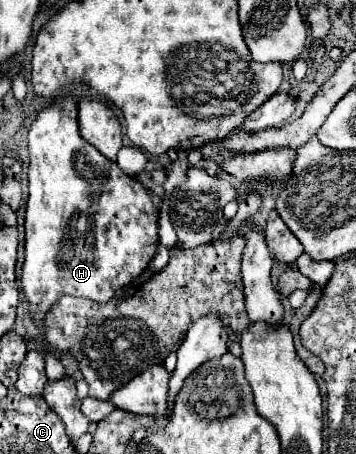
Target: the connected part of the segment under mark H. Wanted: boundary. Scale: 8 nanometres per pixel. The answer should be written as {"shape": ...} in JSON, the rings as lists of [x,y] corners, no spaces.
{"shape":[[[73,95],[57,97],[51,107],[39,113],[29,131],[29,153],[29,199],[25,213],[25,263],[21,287],[37,327],[43,329],[43,319],[59,297],[73,295],[107,303],[117,289],[127,287],[149,267],[149,261],[159,247],[159,209],[137,179],[121,173],[117,163],[85,143],[77,129],[77,99]]]}

